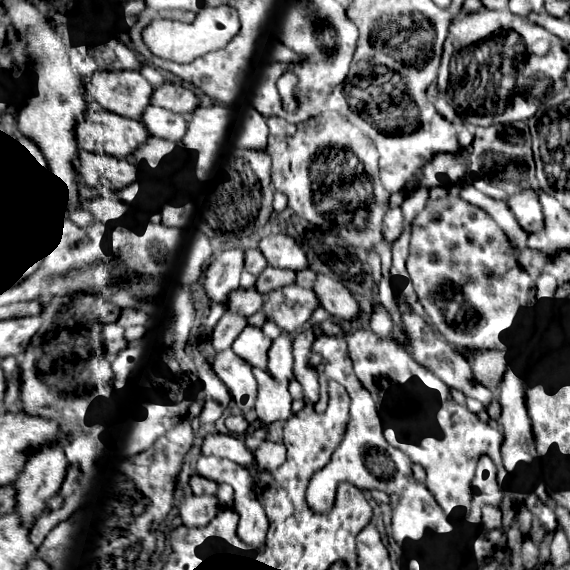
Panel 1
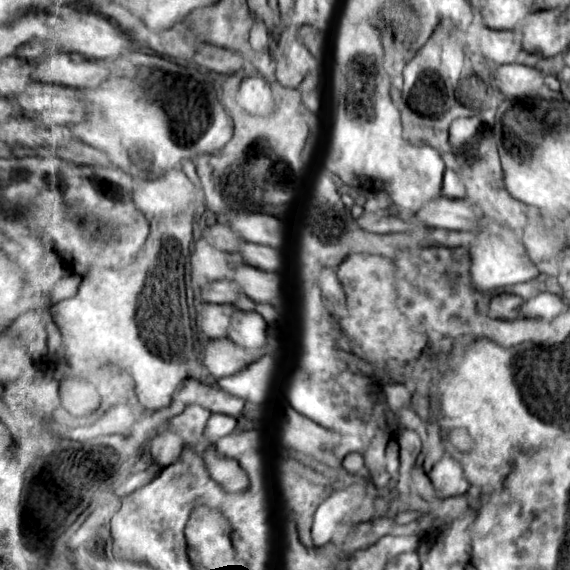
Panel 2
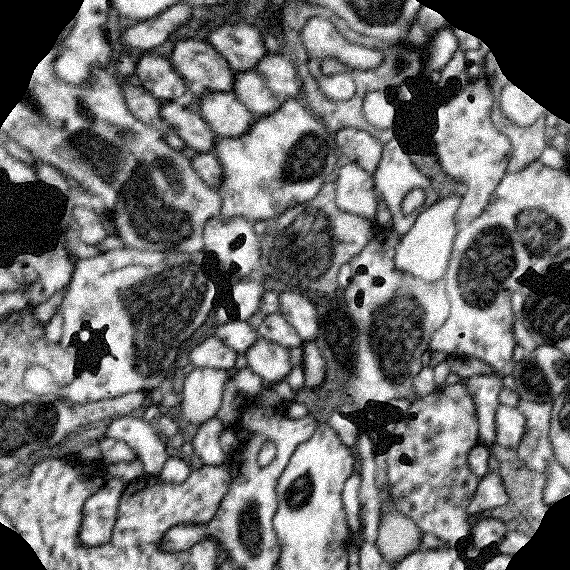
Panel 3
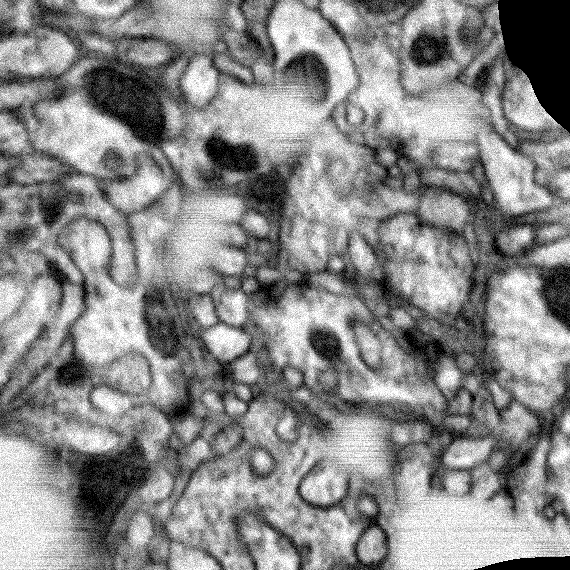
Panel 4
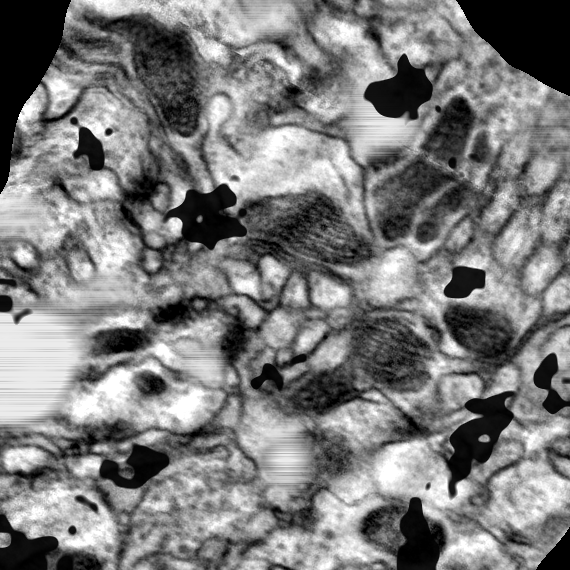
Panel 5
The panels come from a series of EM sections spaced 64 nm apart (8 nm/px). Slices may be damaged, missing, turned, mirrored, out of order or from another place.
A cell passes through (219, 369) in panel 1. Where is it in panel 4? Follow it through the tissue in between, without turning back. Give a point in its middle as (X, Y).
(231, 305)

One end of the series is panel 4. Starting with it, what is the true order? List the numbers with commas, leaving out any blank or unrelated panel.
4, 2, 5, 3, 1

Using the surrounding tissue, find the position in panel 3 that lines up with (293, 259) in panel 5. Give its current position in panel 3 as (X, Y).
(197, 330)

